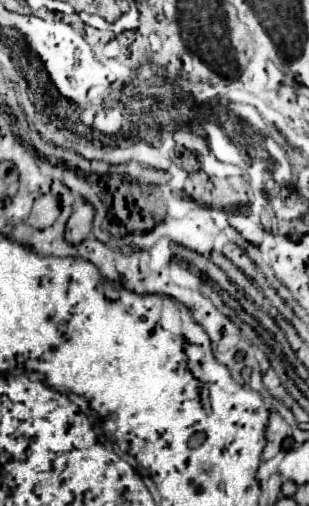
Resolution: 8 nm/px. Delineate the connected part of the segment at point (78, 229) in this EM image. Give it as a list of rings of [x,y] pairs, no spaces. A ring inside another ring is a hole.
[[[81,201],[81,207],[75,207],[69,223],[67,223],[67,241],[69,243],[81,243],[89,237],[91,227],[95,219],[95,207],[89,201]]]

